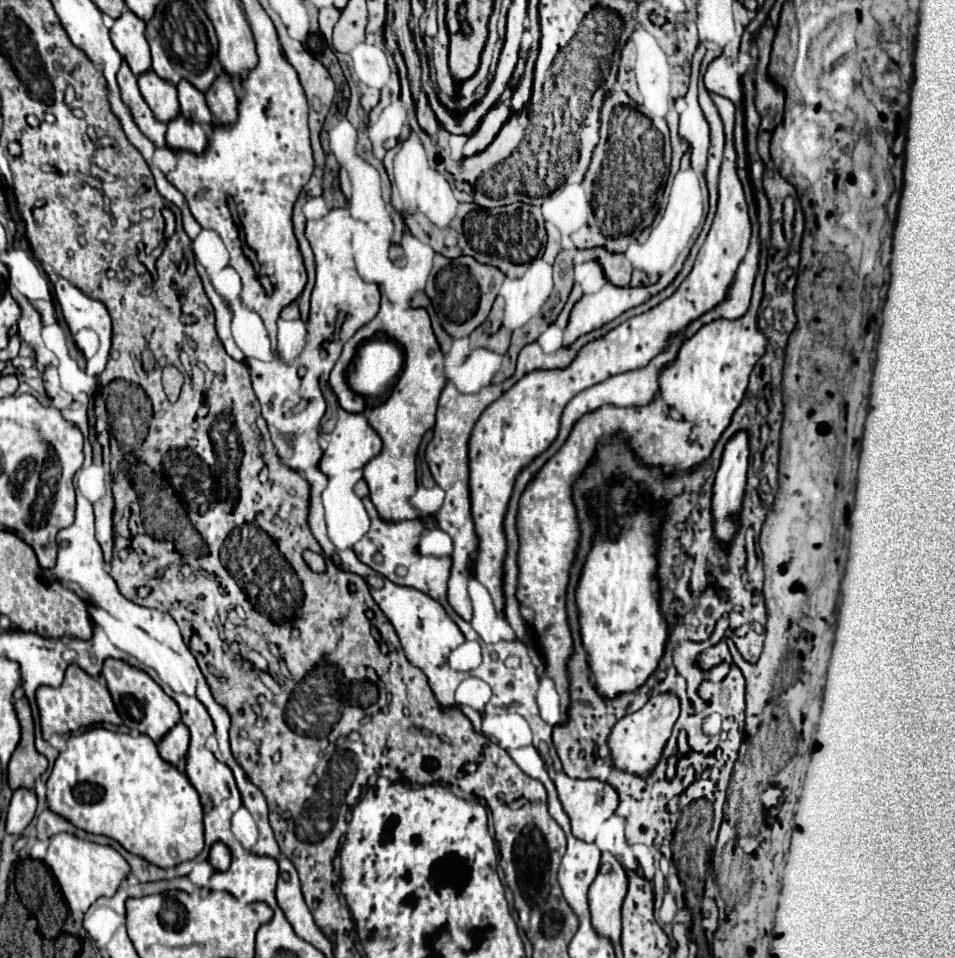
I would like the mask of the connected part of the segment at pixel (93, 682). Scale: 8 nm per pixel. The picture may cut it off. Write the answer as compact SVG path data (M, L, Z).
M68 666L64 682L58 688L52 686L40 686L36 690L36 702L40 710L40 726L42 726L42 736L44 740L50 740L54 732L58 734L68 734L68 732L78 732L82 728L100 724L100 722L110 722L120 726L122 718L118 716L112 696L106 688L106 684L98 678L88 676L82 668L78 666Z

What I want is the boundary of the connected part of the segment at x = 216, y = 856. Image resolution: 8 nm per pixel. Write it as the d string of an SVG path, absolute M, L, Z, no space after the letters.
M222 842L214 844L212 850L210 850L210 858L208 858L208 862L214 866L214 870L218 870L218 872L226 872L226 870L230 868L230 850L228 850Z

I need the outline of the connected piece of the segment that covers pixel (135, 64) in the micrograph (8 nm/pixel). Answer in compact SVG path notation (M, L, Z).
M124 12L124 16L120 16L110 30L114 48L128 62L134 76L142 76L152 68L150 48L144 32L146 24L132 12Z

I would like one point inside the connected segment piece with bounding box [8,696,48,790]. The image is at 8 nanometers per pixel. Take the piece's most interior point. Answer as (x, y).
(27, 763)

